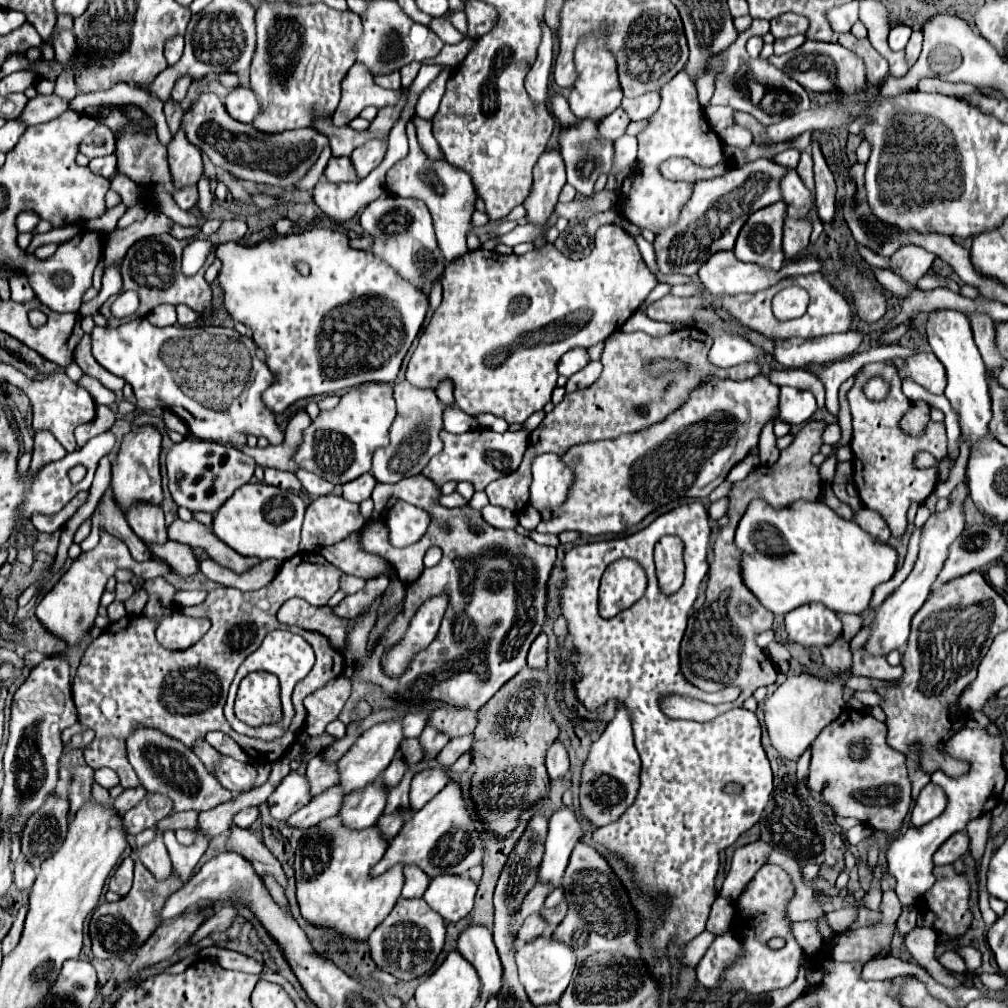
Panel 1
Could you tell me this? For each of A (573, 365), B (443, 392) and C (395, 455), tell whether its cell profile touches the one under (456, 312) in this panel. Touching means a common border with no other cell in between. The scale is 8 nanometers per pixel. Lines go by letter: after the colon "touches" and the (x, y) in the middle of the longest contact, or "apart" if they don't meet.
A: touches (562, 356)
B: touches (452, 385)
C: touches (418, 386)

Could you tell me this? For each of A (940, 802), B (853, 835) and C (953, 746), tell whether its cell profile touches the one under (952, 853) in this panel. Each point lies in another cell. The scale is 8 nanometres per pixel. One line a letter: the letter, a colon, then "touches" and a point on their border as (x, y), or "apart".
A: apart
B: apart
C: touches (942, 843)

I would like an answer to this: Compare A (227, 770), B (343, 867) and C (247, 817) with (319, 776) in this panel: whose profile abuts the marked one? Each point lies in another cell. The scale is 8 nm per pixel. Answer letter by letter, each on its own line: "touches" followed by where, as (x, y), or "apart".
A: apart
B: apart
C: apart

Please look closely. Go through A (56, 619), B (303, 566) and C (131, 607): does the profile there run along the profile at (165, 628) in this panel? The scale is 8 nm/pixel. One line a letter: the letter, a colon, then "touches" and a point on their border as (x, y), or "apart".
A: touches (154, 577)
B: touches (167, 647)
C: touches (146, 600)

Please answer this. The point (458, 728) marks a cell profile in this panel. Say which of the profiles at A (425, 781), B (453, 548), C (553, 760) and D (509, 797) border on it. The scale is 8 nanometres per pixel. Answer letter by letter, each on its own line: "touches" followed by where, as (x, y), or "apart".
A: apart
B: touches (458, 706)
C: apart
D: touches (477, 721)

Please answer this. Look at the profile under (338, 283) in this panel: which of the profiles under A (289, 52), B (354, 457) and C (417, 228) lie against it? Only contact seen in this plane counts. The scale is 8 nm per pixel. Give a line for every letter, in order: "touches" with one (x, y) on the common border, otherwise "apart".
A: apart
B: touches (365, 383)
C: touches (397, 273)

